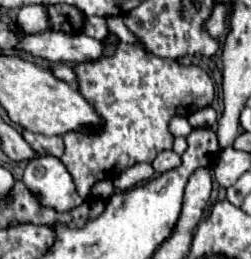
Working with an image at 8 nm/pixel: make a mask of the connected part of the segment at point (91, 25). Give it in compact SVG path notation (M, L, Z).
M92 16L92 18L86 18L86 20L84 20L84 28L82 28L82 32L84 32L86 36L96 38L96 40L104 40L104 36L108 34L108 28L106 28L104 18L100 18L100 16Z

